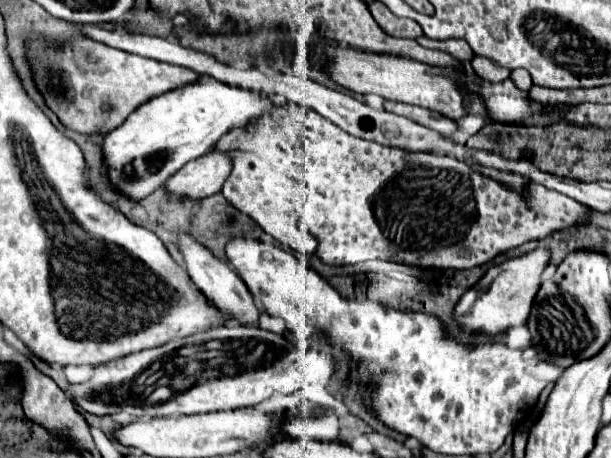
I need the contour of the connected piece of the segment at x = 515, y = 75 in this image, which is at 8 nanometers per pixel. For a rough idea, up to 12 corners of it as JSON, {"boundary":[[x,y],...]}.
{"boundary":[[513,70],[511,78],[521,90],[533,86],[529,72]]}

